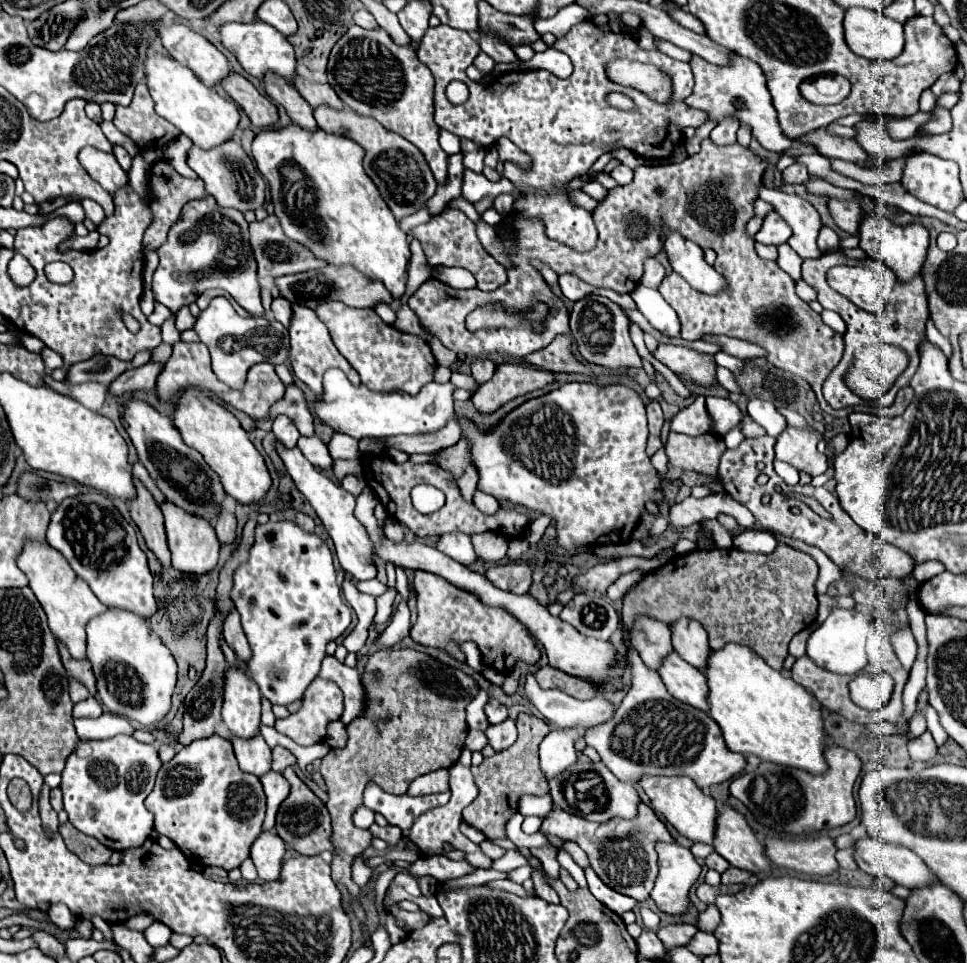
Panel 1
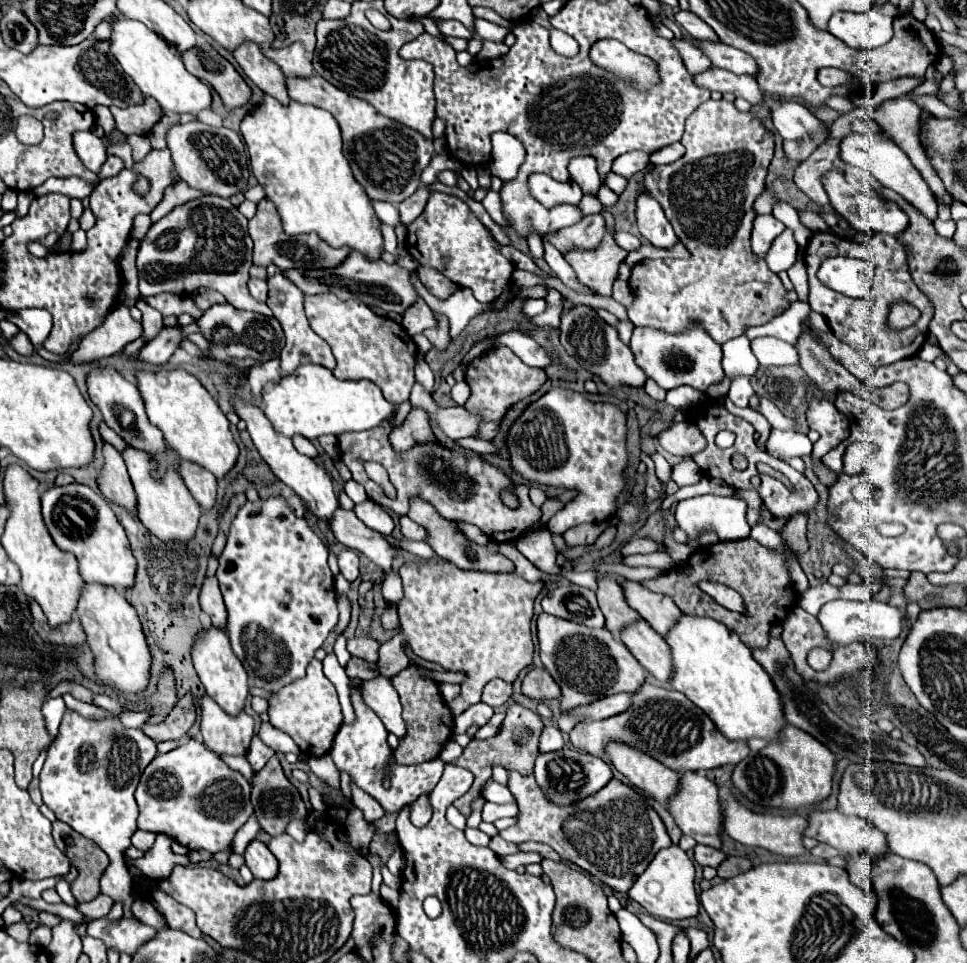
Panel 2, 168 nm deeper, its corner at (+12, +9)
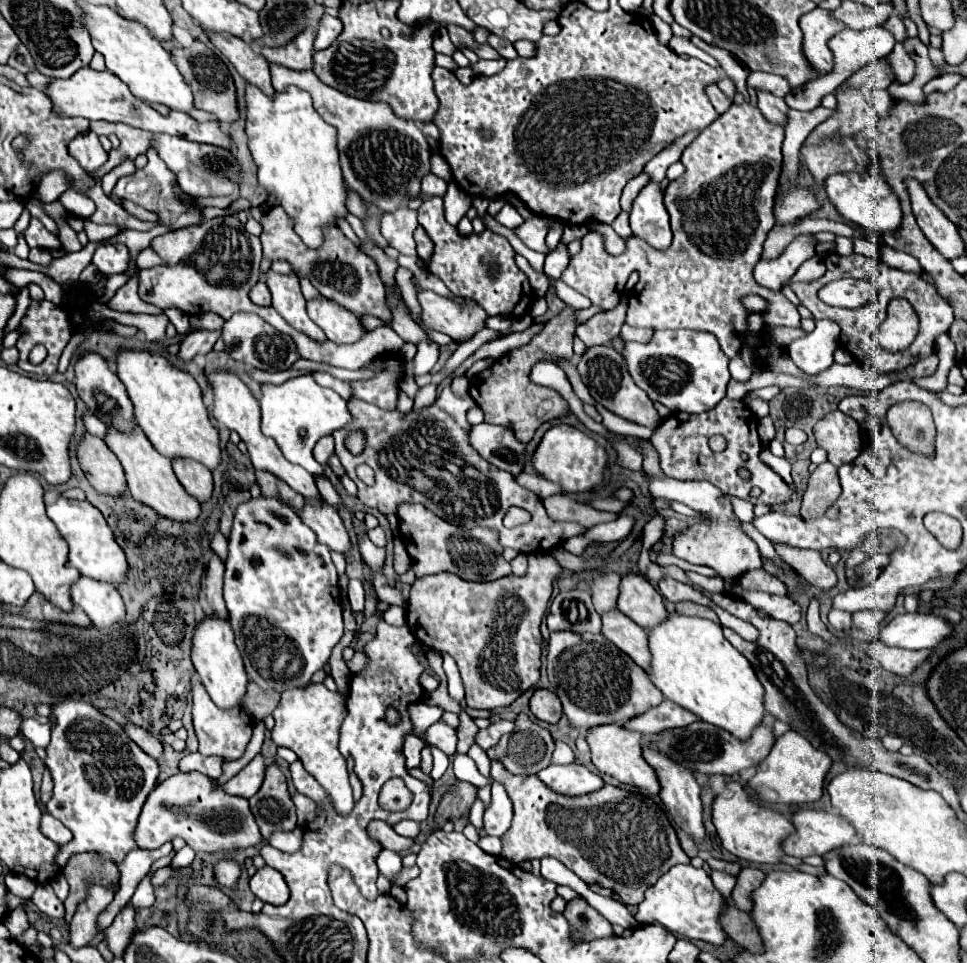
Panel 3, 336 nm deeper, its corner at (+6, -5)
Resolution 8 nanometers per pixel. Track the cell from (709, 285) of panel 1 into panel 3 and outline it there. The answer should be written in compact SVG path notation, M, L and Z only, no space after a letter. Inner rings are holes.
M649 182L633 202L631 210L631 230L637 238L643 238L649 246L657 250L667 250L671 246L669 214L663 206L661 186Z

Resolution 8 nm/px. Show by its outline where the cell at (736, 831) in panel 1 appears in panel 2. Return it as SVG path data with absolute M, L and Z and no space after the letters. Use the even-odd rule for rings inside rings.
M679 772L679 790L681 792L675 792L675 798L671 798L667 804L667 810L675 818L675 824L681 828L683 834L695 838L699 844L721 848L719 830L723 824L723 816L717 786L709 778L699 776L697 772Z

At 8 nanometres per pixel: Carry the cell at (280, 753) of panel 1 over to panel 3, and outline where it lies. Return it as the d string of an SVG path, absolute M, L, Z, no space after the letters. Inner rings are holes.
M257 754L239 774L235 774L231 780L223 784L223 790L229 794L239 794L243 798L251 798L259 788L265 778L265 758Z

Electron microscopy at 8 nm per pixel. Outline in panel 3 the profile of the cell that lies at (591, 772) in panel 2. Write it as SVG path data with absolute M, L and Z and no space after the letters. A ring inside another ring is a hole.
M551 764L537 774L541 782L545 782L553 792L563 796L585 796L601 790L605 786L599 774L593 774L587 766L581 764L567 764L557 766Z

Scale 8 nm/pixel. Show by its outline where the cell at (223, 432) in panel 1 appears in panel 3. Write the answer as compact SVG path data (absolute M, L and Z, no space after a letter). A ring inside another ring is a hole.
M123 350L117 358L117 376L125 384L131 402L135 404L135 418L149 442L167 458L191 458L209 466L213 472L221 466L219 430L211 424L203 394L195 378L157 354Z

